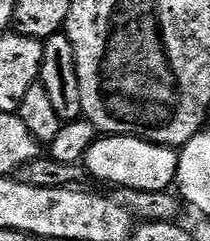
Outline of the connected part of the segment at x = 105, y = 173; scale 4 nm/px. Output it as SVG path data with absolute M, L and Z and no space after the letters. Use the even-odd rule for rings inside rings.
M101 135L87 151L83 165L90 178L106 181L109 185L117 185L118 190L166 191L177 180L178 156L176 148L156 145L138 137Z

